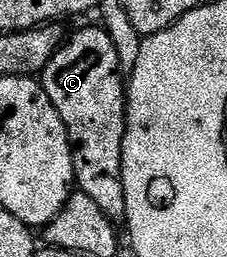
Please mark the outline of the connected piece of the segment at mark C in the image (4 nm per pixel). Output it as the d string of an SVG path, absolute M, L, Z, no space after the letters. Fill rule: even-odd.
M98 25L86 27L75 35L73 32L41 71L40 82L52 105L56 105L56 113L60 113L60 121L64 121L70 146L74 148L74 182L77 190L92 197L100 213L104 213L111 223L121 224L126 217L122 180L126 92L112 37Z

